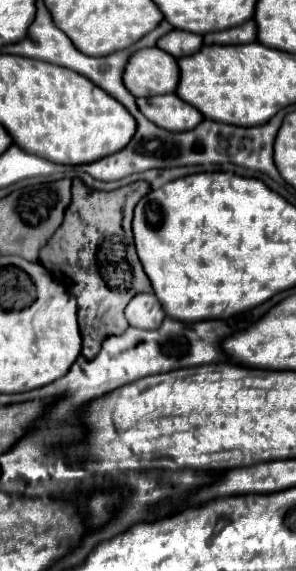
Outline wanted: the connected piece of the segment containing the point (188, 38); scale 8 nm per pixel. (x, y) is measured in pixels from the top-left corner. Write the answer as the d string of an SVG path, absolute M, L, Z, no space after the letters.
M178 29L170 31L168 35L164 35L158 41L158 47L168 51L170 55L174 55L176 59L200 51L202 45L204 45L204 39L200 35L194 35L194 33L188 33L188 31L178 31Z

